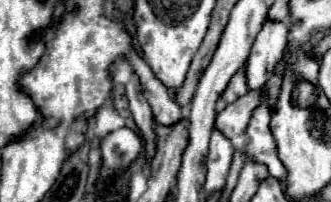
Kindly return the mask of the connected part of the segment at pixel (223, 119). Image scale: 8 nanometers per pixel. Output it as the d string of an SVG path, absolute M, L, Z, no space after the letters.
M250 90L246 96L238 98L234 104L228 104L222 112L218 112L214 128L218 128L228 140L242 134L248 126L254 106L258 106L258 100L260 100L260 92Z

